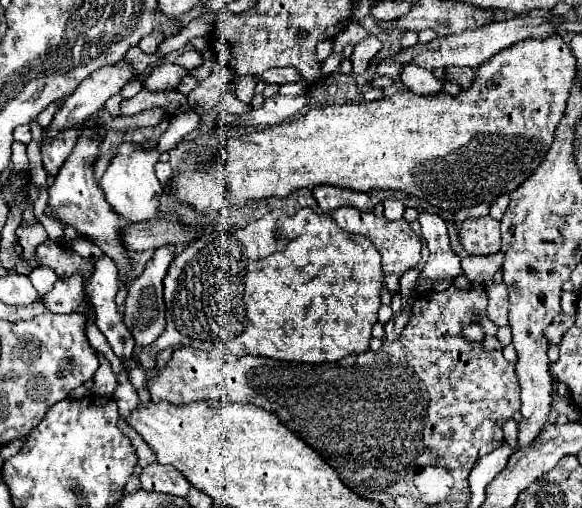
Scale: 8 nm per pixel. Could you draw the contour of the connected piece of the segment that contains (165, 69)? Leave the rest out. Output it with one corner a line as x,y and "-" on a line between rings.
158,64
154,68
154,72
146,78
144,88
152,90
152,92
160,92
160,90
174,90
178,86
178,82
190,74
186,68
178,66
178,64

